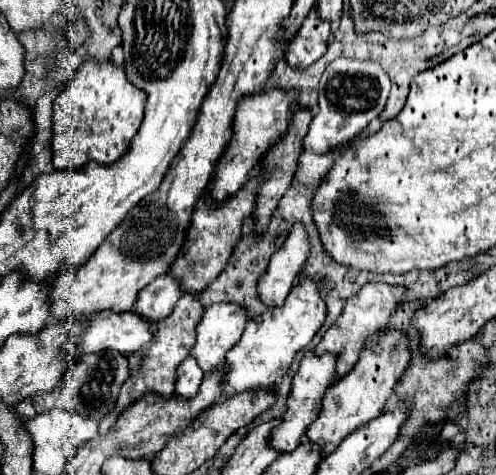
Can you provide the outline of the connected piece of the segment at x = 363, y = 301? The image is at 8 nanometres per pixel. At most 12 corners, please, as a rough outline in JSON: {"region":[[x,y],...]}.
{"region":[[371,281],[347,299],[315,347],[343,377],[385,327],[405,287]]}

